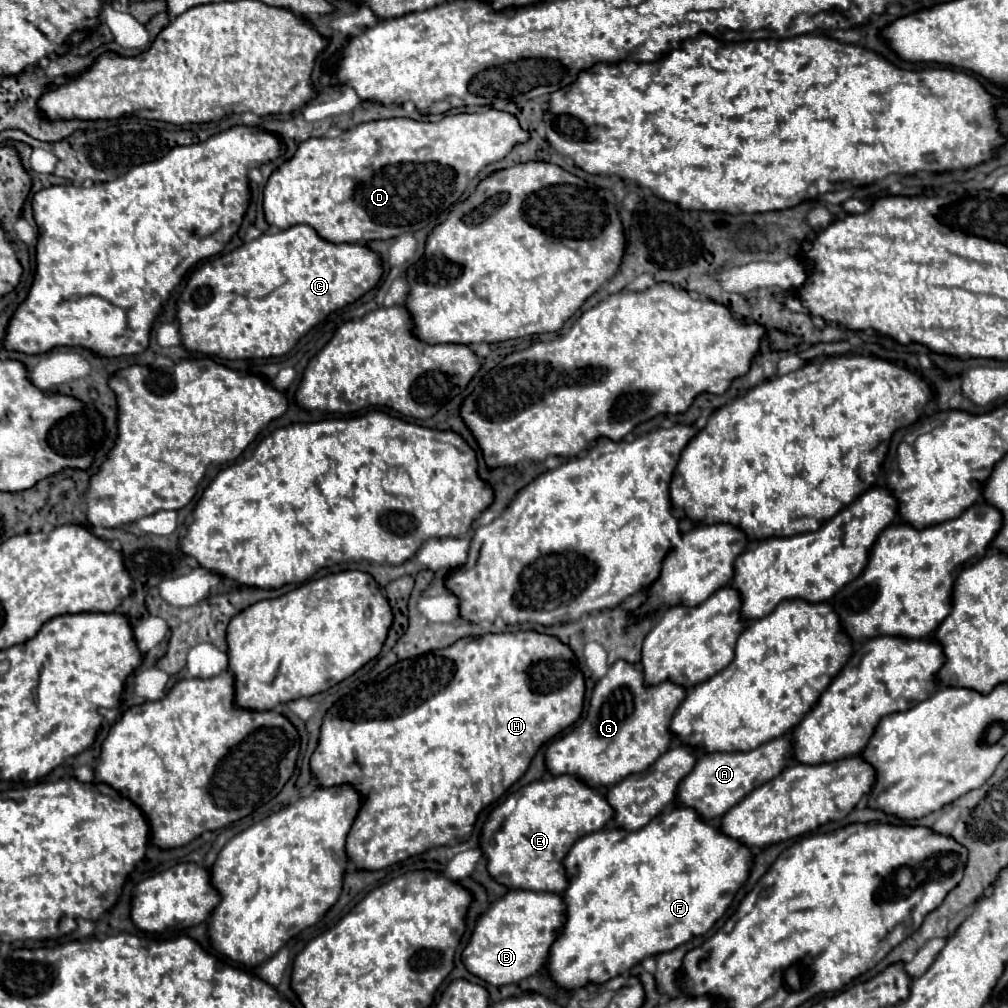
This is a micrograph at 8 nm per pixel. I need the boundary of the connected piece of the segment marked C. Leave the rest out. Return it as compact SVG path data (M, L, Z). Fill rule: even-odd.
M293 225L279 233L263 233L259 239L243 243L239 249L203 263L189 277L179 297L179 325L183 345L221 359L279 357L297 345L315 325L333 311L361 299L383 275L381 255L359 243L329 243L309 225Z

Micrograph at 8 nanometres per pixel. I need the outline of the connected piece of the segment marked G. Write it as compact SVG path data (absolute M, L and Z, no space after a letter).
M623 659L613 663L609 667L609 675L599 679L599 683L593 689L587 719L549 745L547 755L545 755L547 769L553 775L575 775L577 779L585 781L587 785L591 785L595 789L611 787L631 773L645 771L671 747L675 737L669 731L669 723L671 723L671 717L675 715L677 707L685 699L685 695L687 695L685 687L671 683L671 681L663 681L659 685L645 685L643 669L633 663L625 663Z

